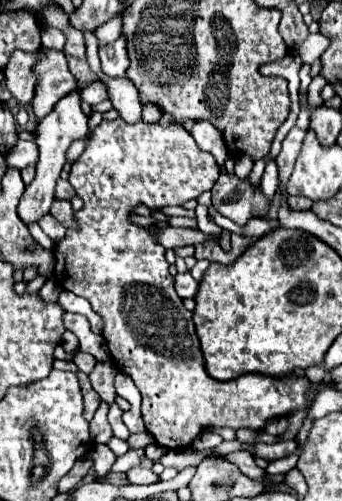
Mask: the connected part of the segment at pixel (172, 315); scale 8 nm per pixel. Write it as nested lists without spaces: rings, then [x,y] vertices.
[[[122,119],[102,121],[94,129],[82,157],[72,163],[68,177],[78,197],[84,199],[84,207],[74,213],[78,227],[66,229],[64,239],[54,243],[54,279],[62,289],[86,297],[92,309],[102,315],[106,323],[102,337],[110,355],[114,357],[112,361],[138,387],[142,395],[142,419],[146,431],[152,433],[156,443],[166,449],[188,447],[204,429],[212,425],[262,429],[268,419],[290,415],[306,405],[306,377],[288,375],[282,379],[272,379],[246,373],[232,381],[216,381],[206,373],[192,313],[176,295],[174,277],[168,273],[168,261],[164,257],[166,249],[160,243],[154,243],[154,235],[150,235],[148,227],[136,227],[130,221],[138,205],[146,205],[150,211],[160,211],[168,205],[184,205],[186,201],[196,199],[200,193],[212,189],[218,175],[220,169],[214,157],[200,151],[192,135],[178,123],[148,125],[140,121],[128,125]]]

